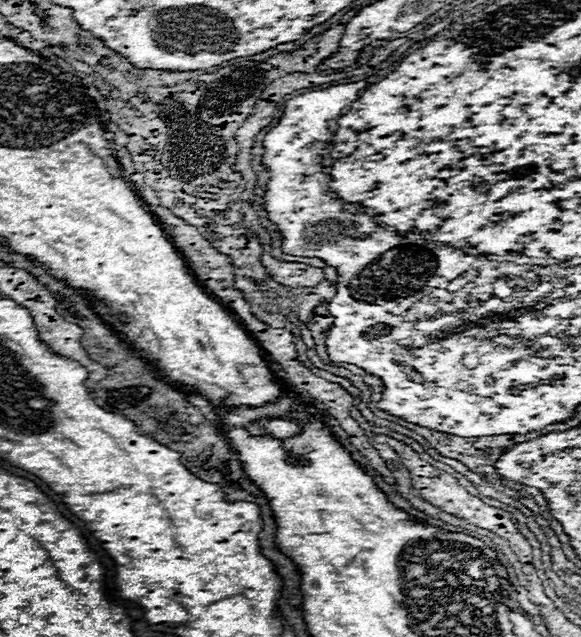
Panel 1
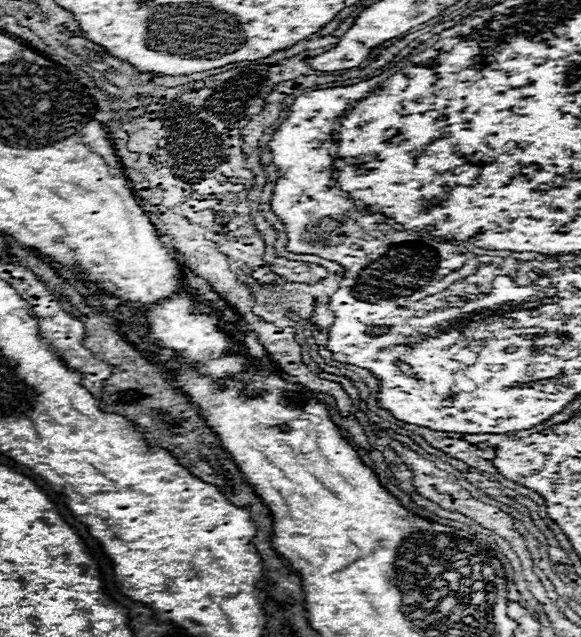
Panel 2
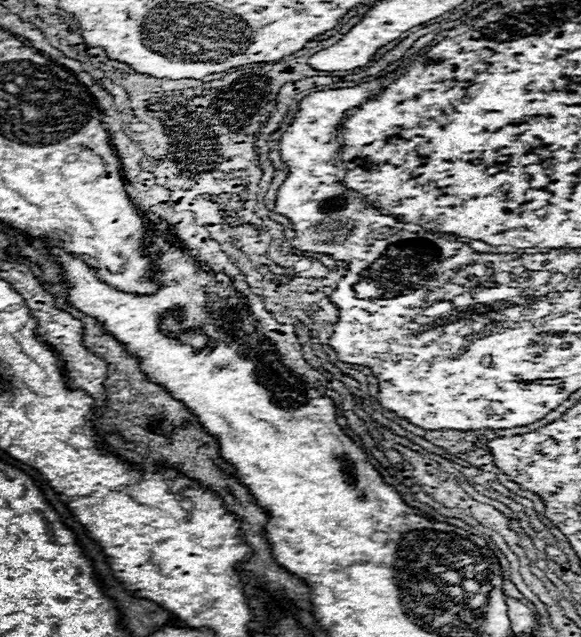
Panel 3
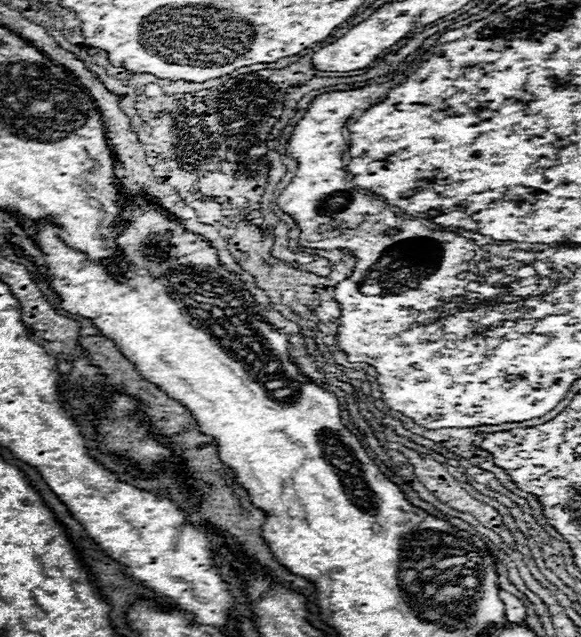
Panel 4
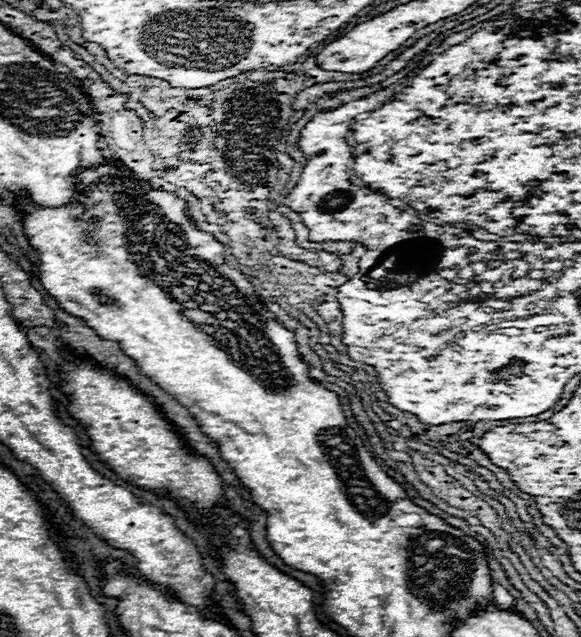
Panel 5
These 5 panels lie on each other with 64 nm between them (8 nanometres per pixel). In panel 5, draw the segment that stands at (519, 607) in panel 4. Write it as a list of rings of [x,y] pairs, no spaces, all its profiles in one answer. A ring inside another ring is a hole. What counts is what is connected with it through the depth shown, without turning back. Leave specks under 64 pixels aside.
[[[494,582],[494,596],[496,596],[496,600],[502,608],[508,608],[508,610],[516,612],[516,598],[510,596],[498,582]]]

